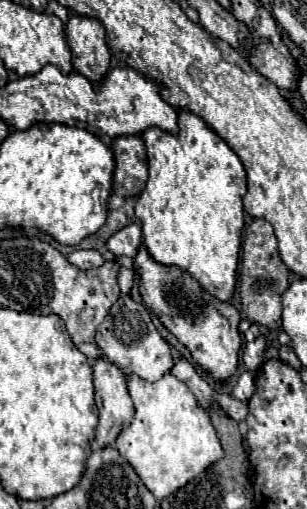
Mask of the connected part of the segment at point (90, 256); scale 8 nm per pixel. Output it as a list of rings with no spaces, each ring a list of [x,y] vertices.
[[[75,250],[67,256],[67,260],[71,264],[75,264],[81,270],[89,270],[89,268],[99,268],[103,264],[103,256],[97,250]]]

